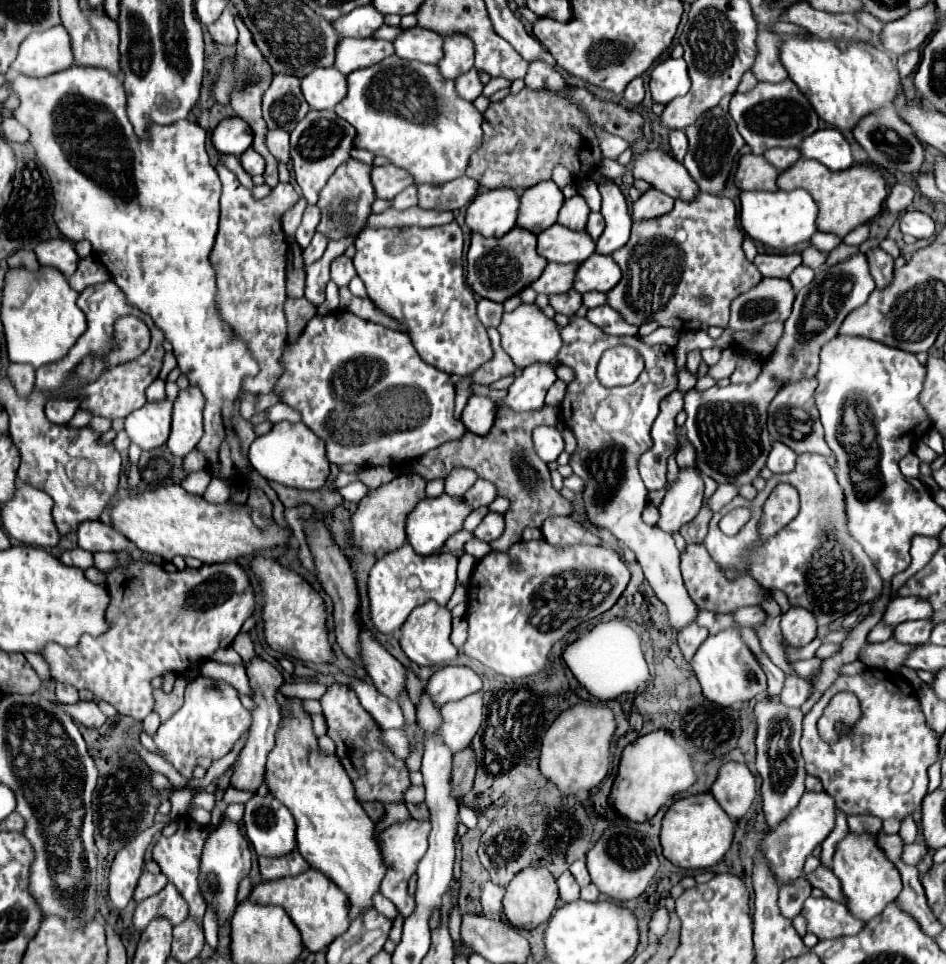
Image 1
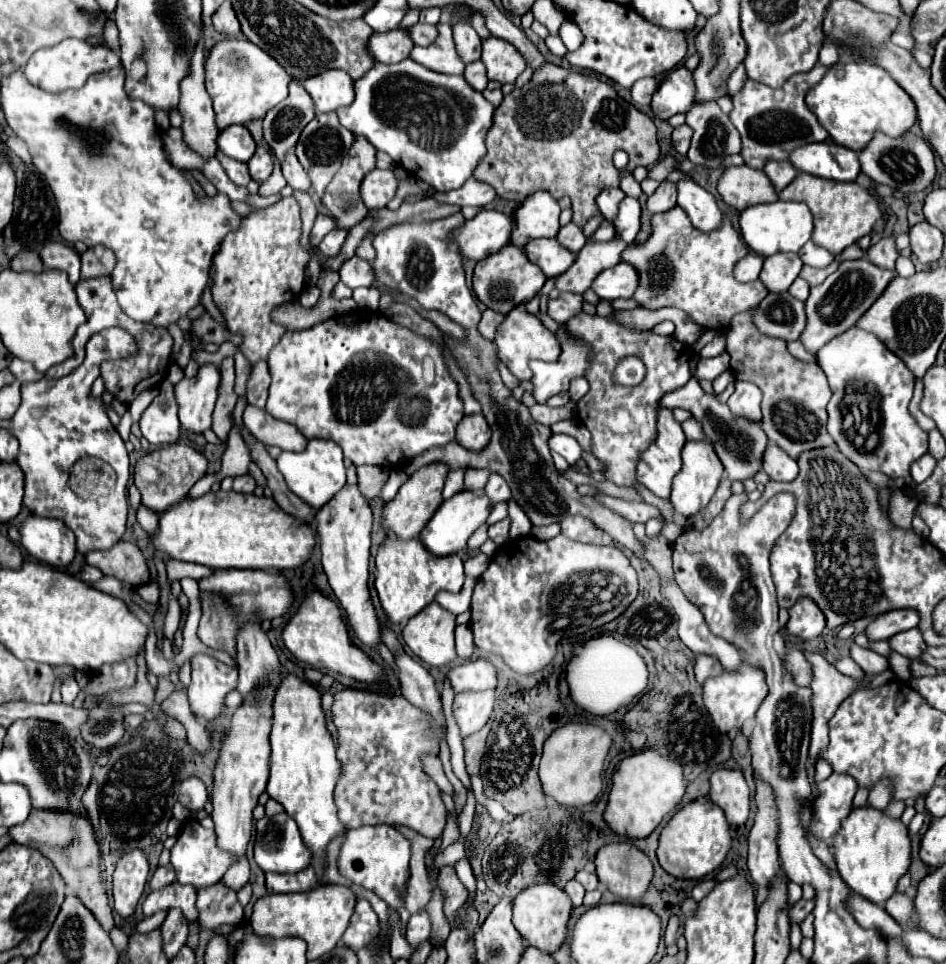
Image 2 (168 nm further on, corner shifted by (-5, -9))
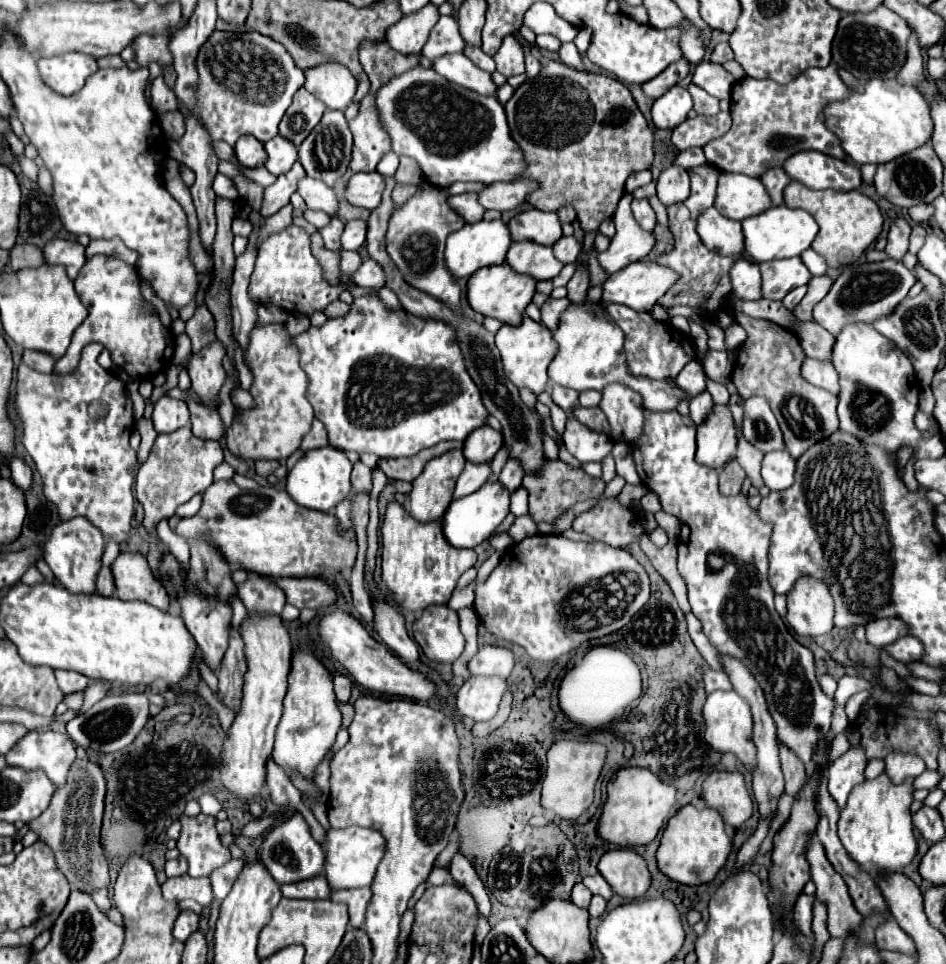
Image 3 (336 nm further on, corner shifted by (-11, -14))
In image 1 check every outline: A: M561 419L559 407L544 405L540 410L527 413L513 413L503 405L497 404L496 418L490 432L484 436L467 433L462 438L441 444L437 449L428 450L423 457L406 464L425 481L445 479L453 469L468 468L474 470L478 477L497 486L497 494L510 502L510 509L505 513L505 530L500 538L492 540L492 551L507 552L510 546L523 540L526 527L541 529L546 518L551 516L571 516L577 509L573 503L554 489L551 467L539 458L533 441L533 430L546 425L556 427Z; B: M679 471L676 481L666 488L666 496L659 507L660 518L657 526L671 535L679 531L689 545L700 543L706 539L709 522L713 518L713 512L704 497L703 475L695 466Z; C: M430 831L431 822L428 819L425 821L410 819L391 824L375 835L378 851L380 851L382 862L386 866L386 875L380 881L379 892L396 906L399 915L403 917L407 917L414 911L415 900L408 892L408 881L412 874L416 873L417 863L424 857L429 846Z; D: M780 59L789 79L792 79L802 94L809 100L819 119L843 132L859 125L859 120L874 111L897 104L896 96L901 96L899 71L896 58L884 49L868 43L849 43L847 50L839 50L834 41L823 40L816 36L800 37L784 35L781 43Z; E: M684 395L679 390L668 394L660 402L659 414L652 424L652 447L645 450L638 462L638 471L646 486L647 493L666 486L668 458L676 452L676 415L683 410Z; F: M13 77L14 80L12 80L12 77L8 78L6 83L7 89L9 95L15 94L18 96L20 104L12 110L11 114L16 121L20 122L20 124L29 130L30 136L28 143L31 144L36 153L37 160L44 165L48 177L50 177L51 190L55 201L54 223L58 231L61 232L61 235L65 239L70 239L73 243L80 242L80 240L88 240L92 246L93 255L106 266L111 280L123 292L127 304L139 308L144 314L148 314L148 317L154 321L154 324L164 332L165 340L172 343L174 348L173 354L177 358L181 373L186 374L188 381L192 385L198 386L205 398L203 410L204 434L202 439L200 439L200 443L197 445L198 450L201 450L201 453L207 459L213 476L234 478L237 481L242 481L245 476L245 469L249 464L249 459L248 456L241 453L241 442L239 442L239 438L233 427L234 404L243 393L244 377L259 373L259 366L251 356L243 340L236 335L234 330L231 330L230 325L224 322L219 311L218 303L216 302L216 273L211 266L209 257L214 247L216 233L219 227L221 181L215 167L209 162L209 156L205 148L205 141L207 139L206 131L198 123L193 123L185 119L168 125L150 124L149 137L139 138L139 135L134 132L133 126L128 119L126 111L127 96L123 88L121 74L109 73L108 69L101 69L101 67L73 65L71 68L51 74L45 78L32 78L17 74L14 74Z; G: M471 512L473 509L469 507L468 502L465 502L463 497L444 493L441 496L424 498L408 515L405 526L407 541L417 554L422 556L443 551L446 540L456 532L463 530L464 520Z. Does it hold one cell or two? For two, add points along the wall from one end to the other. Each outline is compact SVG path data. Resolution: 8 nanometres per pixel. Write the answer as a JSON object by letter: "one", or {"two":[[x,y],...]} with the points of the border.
{"A":"one","B":{"two":[[705,502],[697,511],[697,514],[684,523],[679,530]]},"C":"one","D":"one","E":"one","F":"one","G":"one"}

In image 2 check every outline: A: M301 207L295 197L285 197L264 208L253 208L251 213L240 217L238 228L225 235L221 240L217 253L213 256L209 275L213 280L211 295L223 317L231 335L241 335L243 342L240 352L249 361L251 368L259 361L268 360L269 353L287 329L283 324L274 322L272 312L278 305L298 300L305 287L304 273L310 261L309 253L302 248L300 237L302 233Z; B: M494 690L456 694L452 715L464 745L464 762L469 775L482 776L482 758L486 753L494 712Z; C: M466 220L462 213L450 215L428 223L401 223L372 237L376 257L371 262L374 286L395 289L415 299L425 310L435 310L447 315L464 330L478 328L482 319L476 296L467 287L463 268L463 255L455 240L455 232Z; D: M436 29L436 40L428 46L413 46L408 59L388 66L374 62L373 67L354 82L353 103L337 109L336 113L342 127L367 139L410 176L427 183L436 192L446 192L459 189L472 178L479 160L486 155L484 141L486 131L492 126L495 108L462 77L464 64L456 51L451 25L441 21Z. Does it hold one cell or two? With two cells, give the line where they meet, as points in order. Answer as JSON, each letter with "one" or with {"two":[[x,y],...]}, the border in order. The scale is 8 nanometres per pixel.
{"A":"one","B":{"two":[[492,719],[475,733],[462,739]]},"C":"one","D":{"two":[[409,58],[411,57],[426,68],[431,68],[436,72],[461,75]]}}

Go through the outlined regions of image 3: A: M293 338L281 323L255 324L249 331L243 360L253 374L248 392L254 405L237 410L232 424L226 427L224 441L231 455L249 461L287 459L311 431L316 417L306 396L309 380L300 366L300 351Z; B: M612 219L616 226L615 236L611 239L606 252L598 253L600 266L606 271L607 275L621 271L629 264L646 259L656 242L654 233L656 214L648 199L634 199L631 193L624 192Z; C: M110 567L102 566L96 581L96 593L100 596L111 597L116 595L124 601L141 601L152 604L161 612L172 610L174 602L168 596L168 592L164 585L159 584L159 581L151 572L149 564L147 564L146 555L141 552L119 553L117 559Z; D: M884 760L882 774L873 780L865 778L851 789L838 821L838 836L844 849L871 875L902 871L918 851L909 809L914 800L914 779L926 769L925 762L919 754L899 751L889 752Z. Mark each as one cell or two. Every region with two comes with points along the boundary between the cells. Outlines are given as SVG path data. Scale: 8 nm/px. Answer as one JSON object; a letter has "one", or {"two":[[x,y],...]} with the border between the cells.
{"A":"one","B":{"two":[[634,199],[629,204],[634,219],[642,227],[653,231]]},"C":{"two":[[110,567],[113,581],[116,594]]},"D":{"two":[[884,770],[895,783],[899,783],[905,778],[913,779]]}}

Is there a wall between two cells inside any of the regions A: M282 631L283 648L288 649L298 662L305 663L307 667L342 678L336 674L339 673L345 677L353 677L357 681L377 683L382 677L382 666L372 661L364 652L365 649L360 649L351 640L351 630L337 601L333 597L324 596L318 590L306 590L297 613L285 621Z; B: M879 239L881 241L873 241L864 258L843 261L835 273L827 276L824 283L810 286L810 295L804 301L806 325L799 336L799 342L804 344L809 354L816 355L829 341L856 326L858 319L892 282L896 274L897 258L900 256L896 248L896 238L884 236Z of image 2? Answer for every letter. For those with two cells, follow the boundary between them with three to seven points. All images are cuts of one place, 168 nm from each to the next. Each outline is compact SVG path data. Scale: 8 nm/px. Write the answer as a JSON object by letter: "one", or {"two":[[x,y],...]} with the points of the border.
{"A":"one","B":{"two":[[865,256],[874,265],[895,272]]}}

